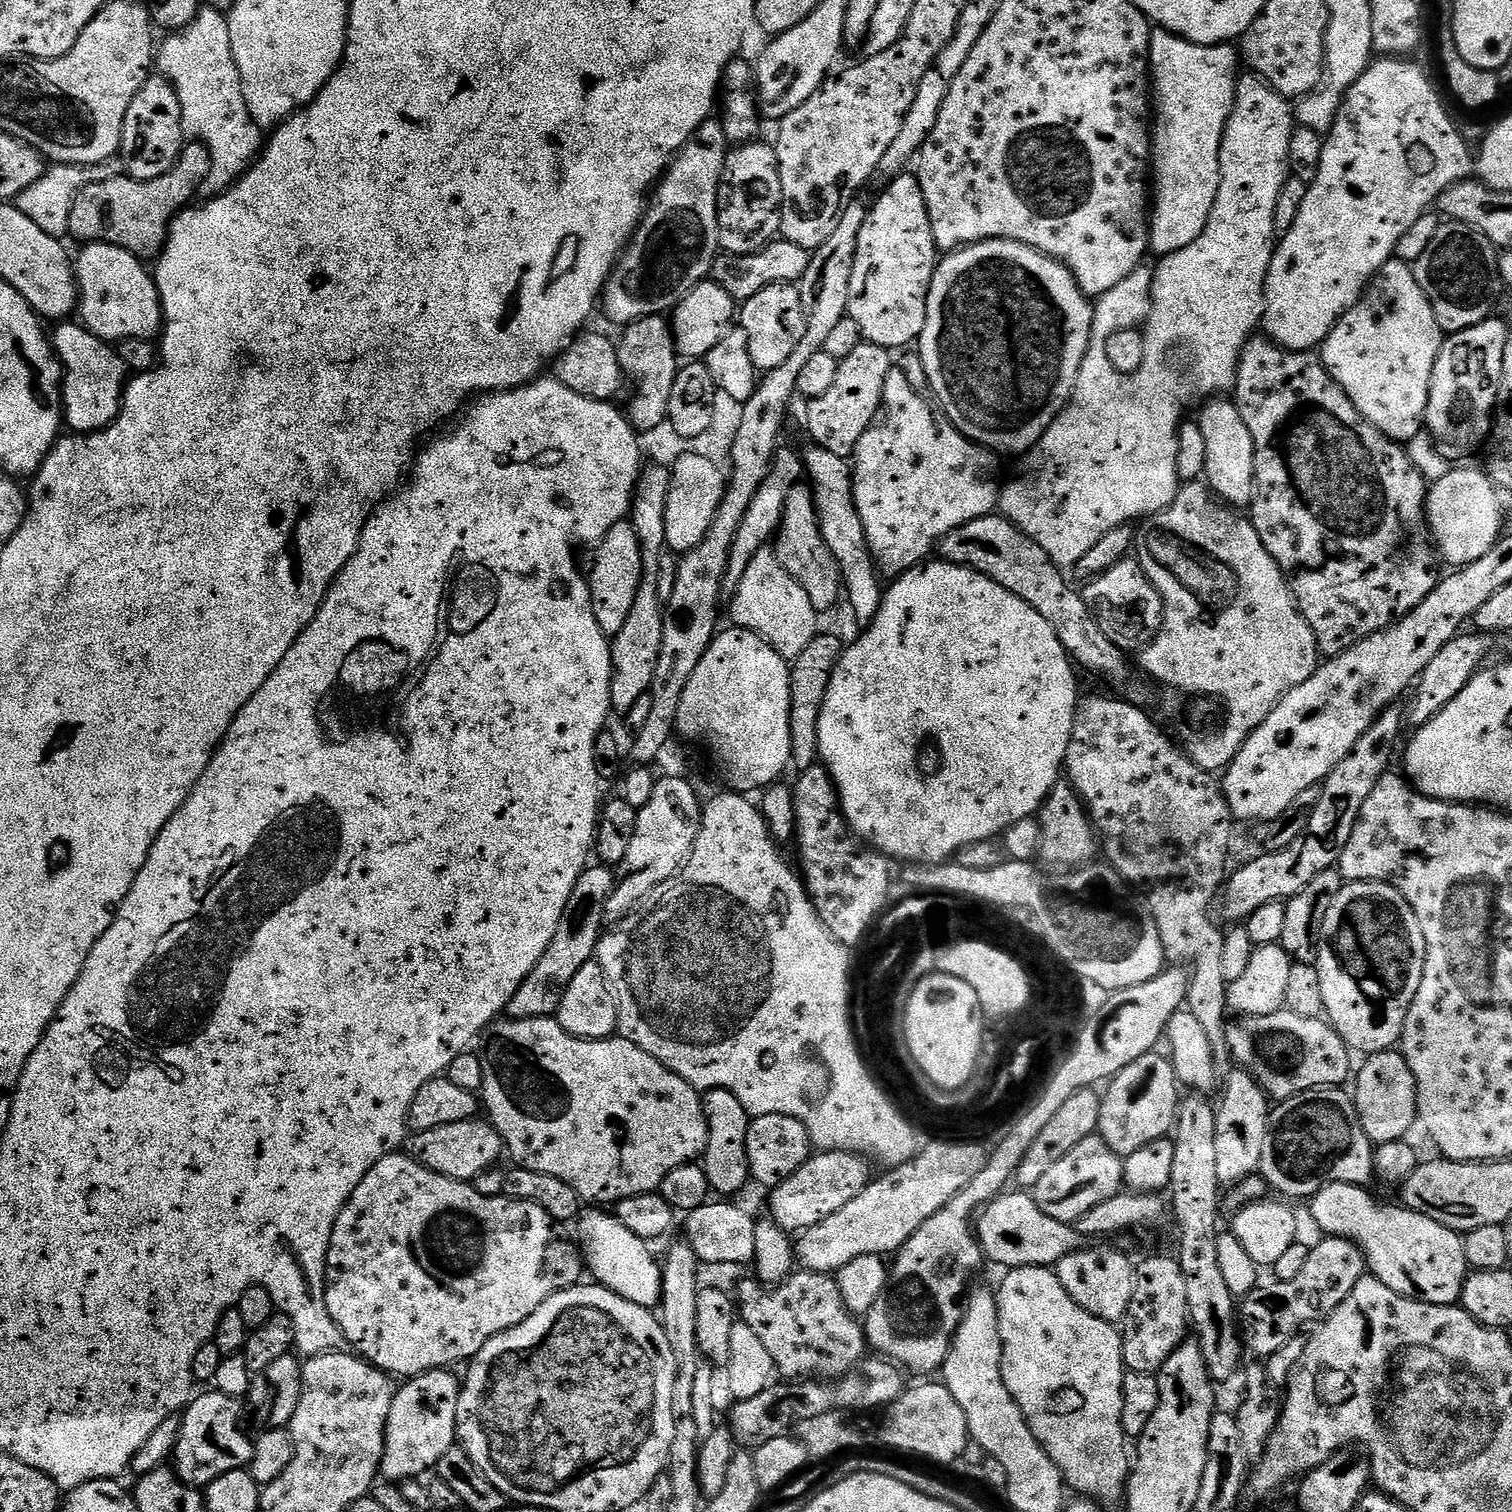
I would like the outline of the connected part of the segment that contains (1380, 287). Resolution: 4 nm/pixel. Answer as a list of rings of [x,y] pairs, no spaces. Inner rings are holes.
[[[1393,258],[1376,271],[1360,301],[1336,321],[1318,355],[1328,375],[1342,386],[1350,402],[1354,402],[1354,406],[1374,427],[1394,441],[1407,442],[1422,431],[1425,423],[1432,371],[1441,343],[1442,333],[1422,286],[1418,286],[1415,274],[1405,261]]]

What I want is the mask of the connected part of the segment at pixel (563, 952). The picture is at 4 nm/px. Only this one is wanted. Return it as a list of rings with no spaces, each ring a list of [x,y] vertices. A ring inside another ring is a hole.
[[[589,866],[581,872],[580,877],[574,882],[574,890],[570,890],[566,910],[562,910],[554,942],[546,946],[546,954],[538,958],[538,966],[534,966],[534,970],[526,974],[526,982],[522,982],[514,998],[510,998],[506,1009],[507,1019],[555,1017],[557,1010],[562,1006],[566,986],[574,982],[574,974],[578,974],[582,966],[593,963],[601,947],[600,931],[603,930],[604,924],[606,925],[608,899],[616,888],[617,879],[617,873],[608,866]]]

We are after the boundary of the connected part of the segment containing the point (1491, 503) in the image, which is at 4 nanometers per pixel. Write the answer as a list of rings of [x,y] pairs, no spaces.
[[[1453,467],[1446,474],[1446,478],[1435,481],[1428,490],[1428,531],[1432,534],[1432,543],[1439,559],[1448,566],[1463,566],[1470,562],[1478,562],[1482,554],[1486,554],[1501,539],[1504,528],[1504,508],[1500,505],[1501,493],[1489,480],[1487,473],[1476,468]]]

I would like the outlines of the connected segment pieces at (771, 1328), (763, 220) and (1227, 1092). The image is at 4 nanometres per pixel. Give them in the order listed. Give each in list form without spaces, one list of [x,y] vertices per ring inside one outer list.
[[[793,1271],[787,1280],[775,1285],[774,1290],[755,1278],[745,1278],[738,1287],[738,1316],[758,1334],[758,1338],[762,1338],[779,1375],[788,1382],[805,1378],[819,1378],[824,1382],[835,1380],[851,1372],[866,1356],[864,1325],[846,1306],[835,1275],[826,1272]]]
[[[760,143],[733,147],[724,160],[718,198],[718,226],[721,249],[730,256],[761,252],[777,239],[780,231],[782,182],[778,174],[776,149],[771,143]]]
[[[1247,1072],[1236,1073],[1224,1084],[1224,1097],[1216,1108],[1216,1137],[1218,1149],[1218,1178],[1221,1185],[1235,1186],[1259,1169],[1264,1143],[1268,1137],[1270,1097]]]

